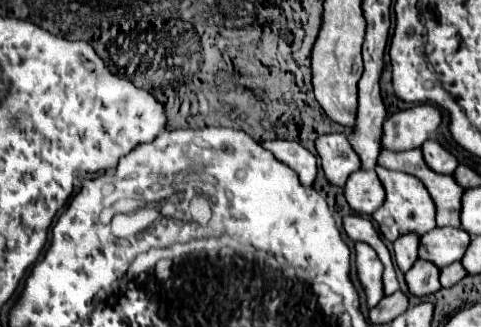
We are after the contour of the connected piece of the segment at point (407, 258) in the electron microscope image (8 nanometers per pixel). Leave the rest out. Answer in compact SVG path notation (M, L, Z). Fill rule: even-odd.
M403 235L393 243L393 257L399 271L407 273L411 265L417 261L417 249L419 249L419 235Z

